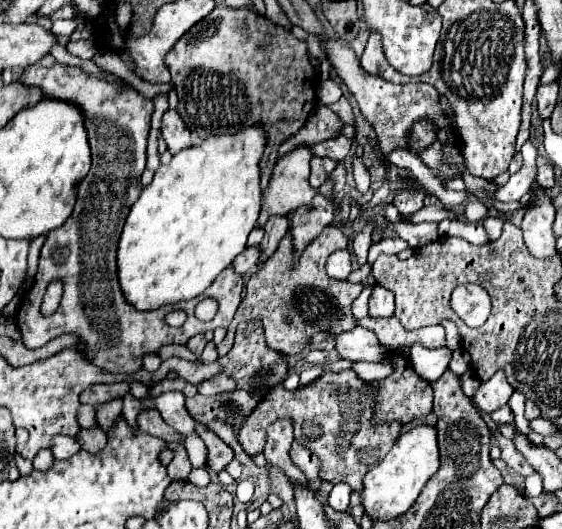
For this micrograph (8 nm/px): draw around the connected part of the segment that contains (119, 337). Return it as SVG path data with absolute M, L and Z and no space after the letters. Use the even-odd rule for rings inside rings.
M36 63L26 67L18 81L26 87L38 87L46 99L74 103L84 115L92 149L92 169L78 187L78 201L70 219L66 219L62 227L50 231L40 249L34 285L26 293L26 303L20 305L22 311L18 311L16 317L22 343L28 349L38 349L62 333L74 333L84 345L82 355L86 355L86 359L90 359L90 363L96 367L102 367L102 371L134 373L142 367L144 355L158 353L164 345L186 345L196 333L228 327L242 299L242 277L238 273L234 275L232 267L226 267L226 271L222 271L210 289L200 297L160 307L156 311L140 313L122 297L116 275L116 249L128 211L142 191L140 175L146 167L146 143L154 113L152 99L144 97L130 83L106 81L86 73L80 67L46 69ZM56 279L60 279L64 285L62 299L58 309L46 317L40 313L42 297L46 287ZM208 295L218 301L218 313L210 323L202 323L194 317L194 307ZM178 309L186 311L188 319L182 327L172 329L166 325L164 317Z

